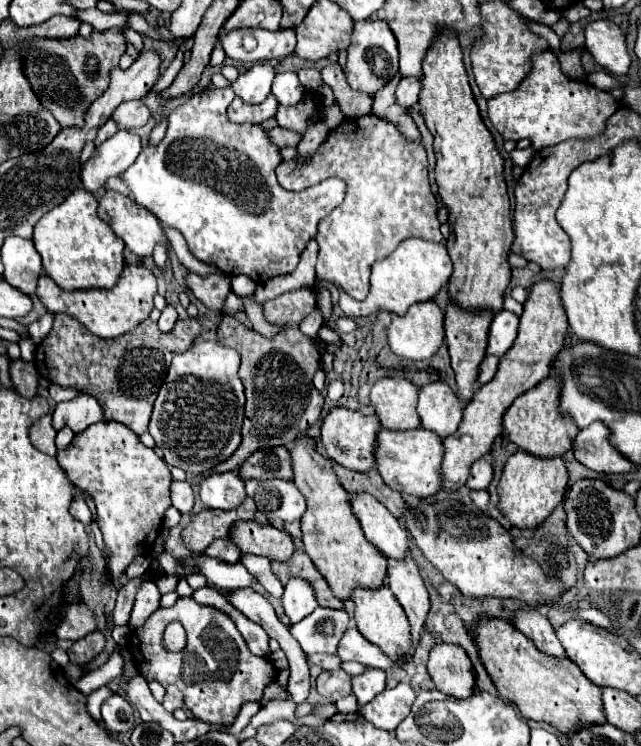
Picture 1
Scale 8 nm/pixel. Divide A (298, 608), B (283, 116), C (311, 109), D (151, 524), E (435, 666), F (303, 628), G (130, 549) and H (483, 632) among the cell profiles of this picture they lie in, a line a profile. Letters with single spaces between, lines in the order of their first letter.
A
B C
D G
E
F
H

